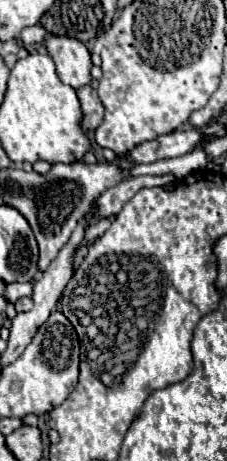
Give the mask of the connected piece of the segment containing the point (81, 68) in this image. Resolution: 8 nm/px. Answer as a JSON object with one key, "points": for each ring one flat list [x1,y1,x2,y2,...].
{"points":[[47,36,45,46,49,50,49,56,55,62,57,76,63,84,73,86,75,90,91,84,91,56,83,42,61,38,61,36]]}

